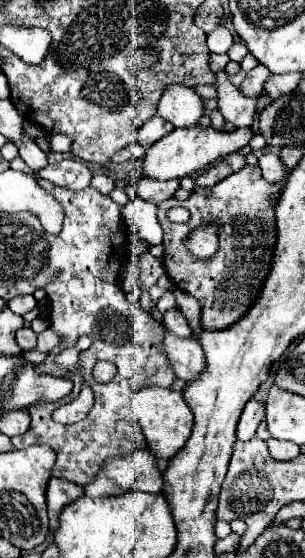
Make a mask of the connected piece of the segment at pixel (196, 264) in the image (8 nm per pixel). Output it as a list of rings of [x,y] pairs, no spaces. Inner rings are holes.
[[[245,165],[241,171],[237,171],[237,173],[229,175],[227,179],[219,181],[215,187],[195,191],[187,201],[167,199],[157,207],[159,223],[165,231],[165,237],[163,237],[163,247],[165,247],[163,265],[165,265],[165,271],[181,291],[193,295],[199,301],[201,319],[203,319],[205,329],[227,329],[227,325],[235,325],[235,321],[239,321],[239,317],[243,317],[243,313],[247,313],[247,309],[251,309],[251,301],[255,301],[255,297],[259,295],[259,289],[263,287],[263,281],[267,279],[267,269],[271,269],[271,253],[273,253],[273,247],[275,247],[275,211],[273,209],[275,209],[275,201],[277,201],[281,189],[283,187],[277,185],[277,183],[267,183],[257,165],[253,165],[253,167]],[[171,207],[189,209],[191,219],[185,225],[171,223],[167,219],[167,211]],[[207,223],[213,223],[213,225],[219,227],[219,251],[209,259],[197,259],[187,249],[187,237],[193,229],[203,227]]]

